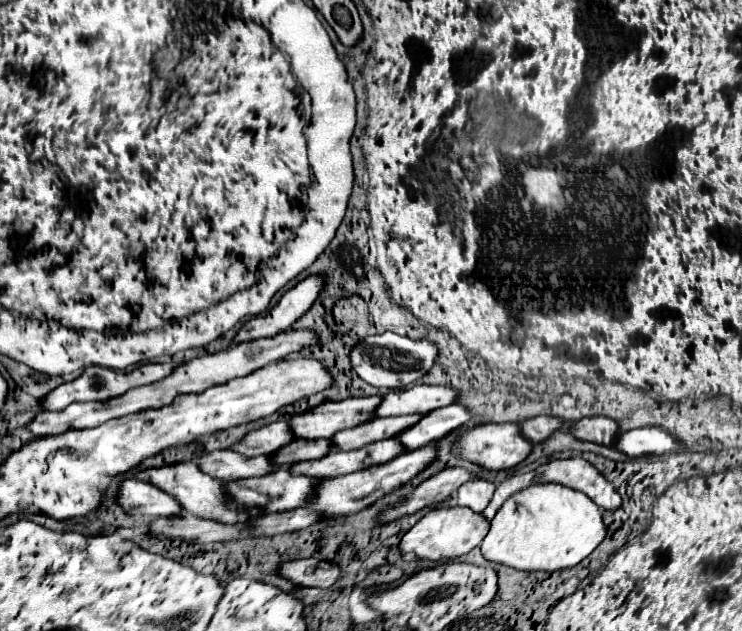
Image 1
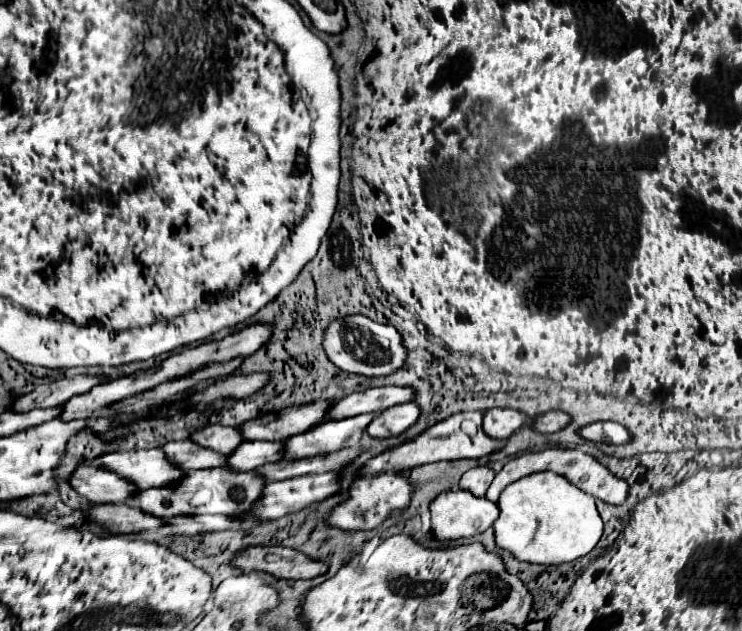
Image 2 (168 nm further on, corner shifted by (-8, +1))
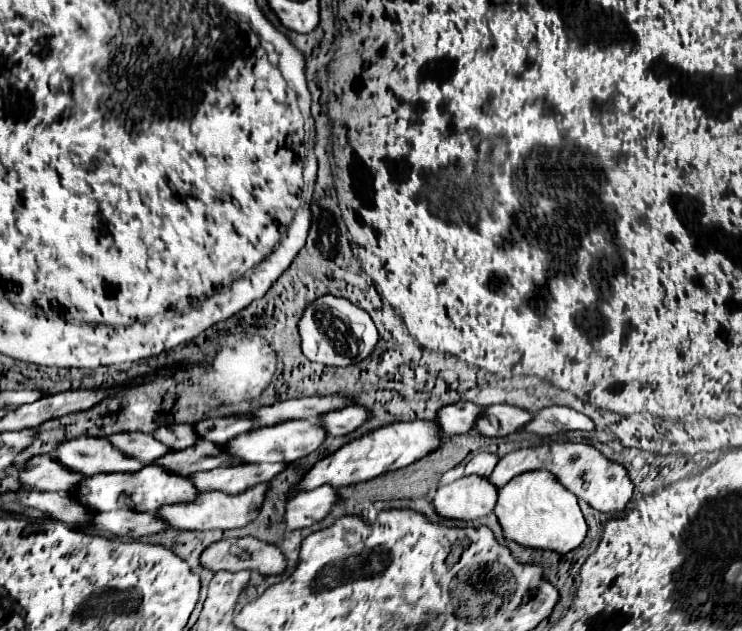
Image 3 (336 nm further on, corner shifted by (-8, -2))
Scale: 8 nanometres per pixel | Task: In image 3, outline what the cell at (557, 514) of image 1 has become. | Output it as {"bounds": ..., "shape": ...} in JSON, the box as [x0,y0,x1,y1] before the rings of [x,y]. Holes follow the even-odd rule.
{"bounds":[494,471,588,555],"shape":[[[528,471],[524,475],[516,475],[498,491],[498,503],[494,509],[498,517],[504,537],[514,543],[540,551],[556,551],[566,555],[578,549],[588,533],[586,519],[580,511],[578,497],[572,495],[560,481],[548,471]]]}

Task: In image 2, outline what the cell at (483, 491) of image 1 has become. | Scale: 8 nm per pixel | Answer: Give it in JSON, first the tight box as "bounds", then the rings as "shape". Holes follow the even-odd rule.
{"bounds":[460,466,494,496],"shape":[[[476,466],[470,468],[468,472],[464,472],[464,476],[460,478],[460,488],[470,490],[474,496],[484,496],[488,486],[492,484],[494,478],[494,470],[490,466]]]}

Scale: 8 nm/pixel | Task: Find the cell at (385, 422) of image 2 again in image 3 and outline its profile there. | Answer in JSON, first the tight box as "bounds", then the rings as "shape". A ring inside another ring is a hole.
{"bounds":[322,405,372,435],"shape":[[[352,405],[346,407],[344,411],[332,411],[322,417],[322,423],[328,427],[330,435],[348,435],[362,427],[368,419],[372,417],[370,409],[362,405]]]}

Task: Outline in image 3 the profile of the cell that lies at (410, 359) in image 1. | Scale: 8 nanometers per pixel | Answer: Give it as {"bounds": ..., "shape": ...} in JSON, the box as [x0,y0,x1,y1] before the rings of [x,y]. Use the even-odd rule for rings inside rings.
{"bounds":[300,295,380,367],"shape":[[[324,295],[316,299],[316,303],[308,305],[308,311],[304,311],[300,319],[300,337],[302,337],[302,351],[304,355],[322,365],[332,367],[348,367],[352,363],[368,359],[380,341],[378,329],[372,321],[372,317],[342,297]]]}

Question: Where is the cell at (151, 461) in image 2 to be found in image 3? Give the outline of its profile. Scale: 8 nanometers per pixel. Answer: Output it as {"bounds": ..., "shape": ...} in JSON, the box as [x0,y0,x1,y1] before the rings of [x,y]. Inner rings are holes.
{"bounds":[54,437,146,475],"shape":[[[80,437],[64,441],[54,457],[68,469],[82,475],[102,475],[102,473],[136,473],[146,465],[118,451],[108,439]]]}

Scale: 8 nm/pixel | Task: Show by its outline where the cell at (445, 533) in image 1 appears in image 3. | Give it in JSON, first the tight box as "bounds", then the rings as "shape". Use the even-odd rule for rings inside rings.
{"bounds":[432,475,498,521],"shape":[[[478,475],[472,477],[462,477],[450,485],[438,487],[438,491],[434,493],[432,505],[436,509],[436,513],[444,519],[452,519],[452,521],[474,521],[480,517],[486,517],[494,511],[496,507],[496,495],[498,491],[490,487],[488,479],[480,479]]]}

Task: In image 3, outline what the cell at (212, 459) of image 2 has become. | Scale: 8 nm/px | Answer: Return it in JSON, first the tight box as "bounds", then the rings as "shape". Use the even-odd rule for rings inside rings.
{"bounds":[108,433,172,465],"shape":[[[118,433],[110,435],[108,441],[112,441],[114,447],[120,447],[126,455],[132,455],[134,459],[140,459],[142,463],[152,465],[160,457],[168,455],[172,449],[160,443],[156,437],[146,435],[146,433]]]}

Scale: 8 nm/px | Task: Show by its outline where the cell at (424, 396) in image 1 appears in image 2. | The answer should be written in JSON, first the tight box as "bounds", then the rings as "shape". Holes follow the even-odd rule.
{"bounds":[328,386,414,418],"shape":[[[398,386],[368,388],[362,392],[348,394],[340,400],[334,400],[328,408],[328,418],[346,418],[346,416],[356,416],[356,414],[382,412],[394,404],[412,402],[412,400],[414,400],[412,388],[398,388]]]}

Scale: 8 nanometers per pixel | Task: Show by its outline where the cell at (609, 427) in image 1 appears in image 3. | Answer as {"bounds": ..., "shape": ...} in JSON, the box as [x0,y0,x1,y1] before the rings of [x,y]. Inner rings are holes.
{"bounds":[476,405,532,437],"shape":[[[492,405],[484,409],[484,419],[476,423],[476,431],[488,437],[506,437],[518,433],[524,425],[532,421],[532,413],[512,407],[512,405]]]}

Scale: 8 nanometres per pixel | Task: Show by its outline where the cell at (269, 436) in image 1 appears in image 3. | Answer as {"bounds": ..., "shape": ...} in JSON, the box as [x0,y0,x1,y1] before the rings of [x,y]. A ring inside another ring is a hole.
{"bounds":[154,423,198,449],"shape":[[[178,423],[160,427],[154,433],[154,437],[160,439],[162,443],[168,443],[168,447],[172,447],[172,449],[188,449],[188,447],[196,445],[196,441],[198,441],[198,433],[192,425],[178,425]]]}

